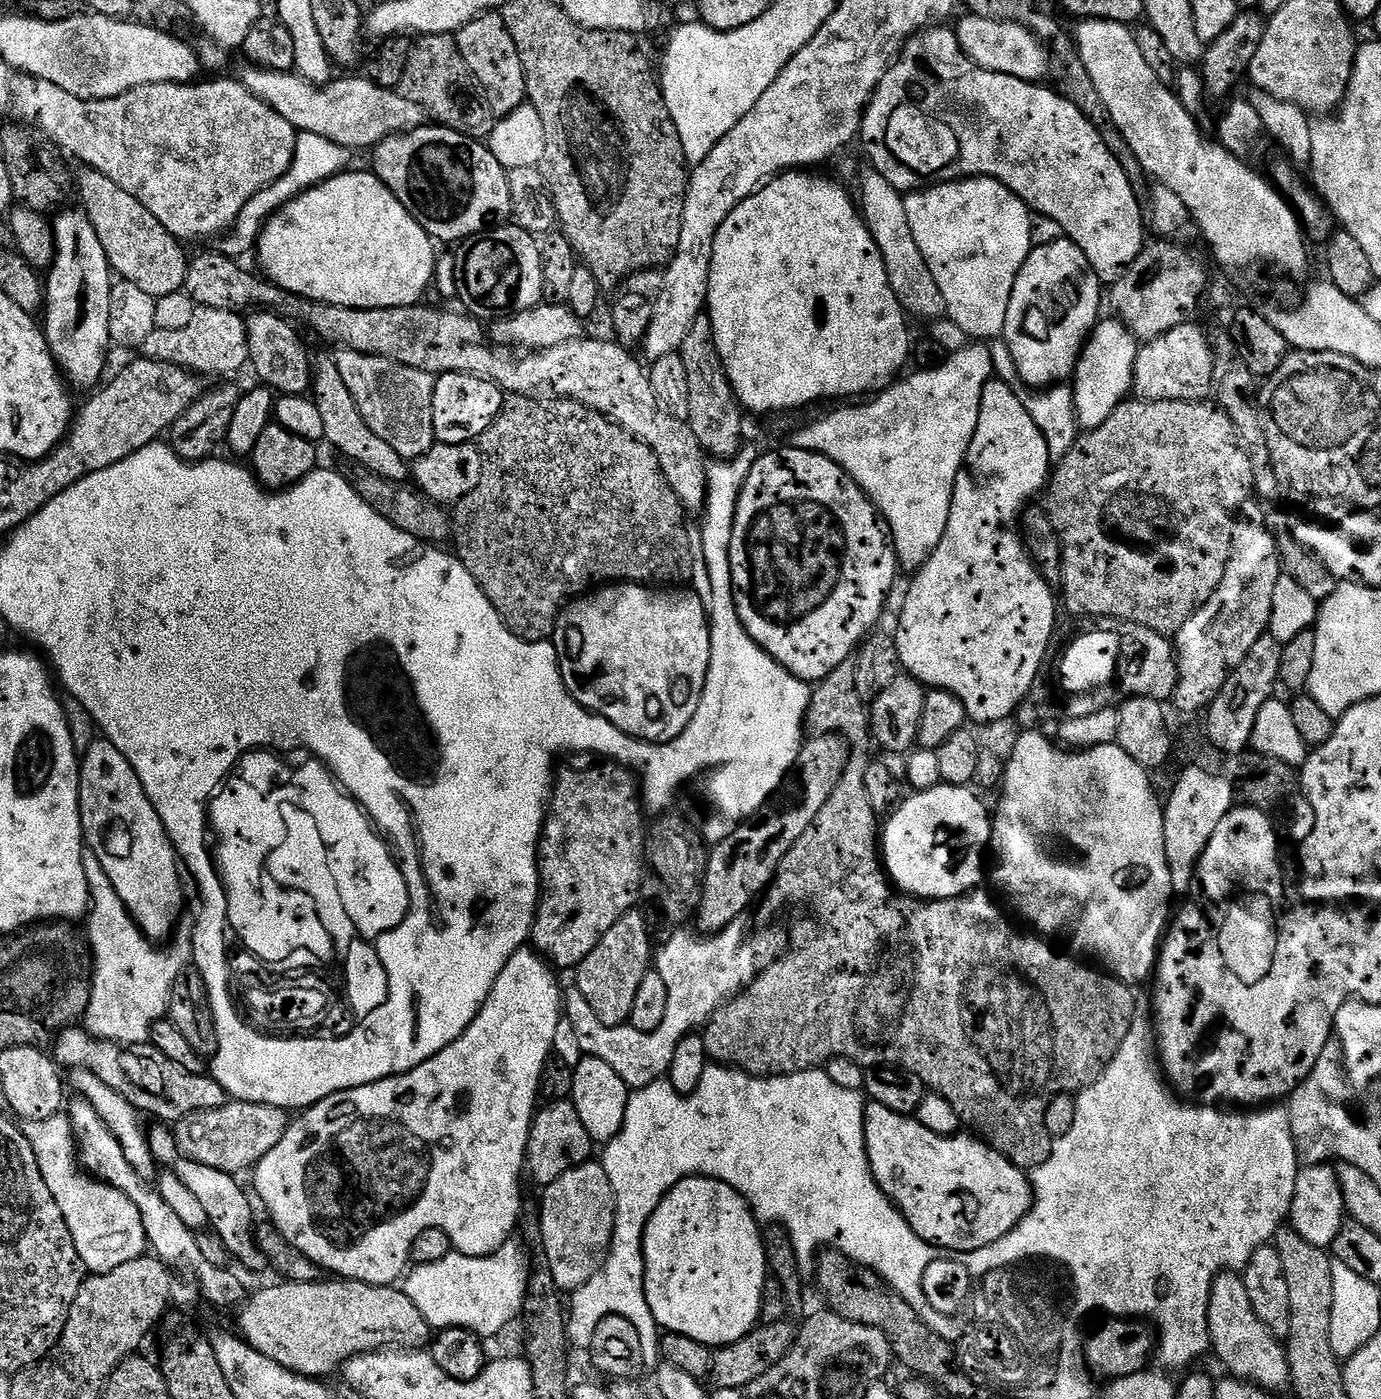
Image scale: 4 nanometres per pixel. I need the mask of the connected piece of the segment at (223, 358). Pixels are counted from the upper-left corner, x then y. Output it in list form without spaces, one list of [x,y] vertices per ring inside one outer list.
[[[197,306],[193,320],[186,327],[179,330],[162,330],[156,327],[150,338],[146,338],[142,352],[147,359],[182,366],[188,372],[197,373],[204,378],[228,378],[231,377],[228,376],[231,372],[236,372],[243,364],[245,367],[249,363],[248,325],[239,311]]]

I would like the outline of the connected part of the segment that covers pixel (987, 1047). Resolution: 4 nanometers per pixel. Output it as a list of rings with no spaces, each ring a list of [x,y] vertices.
[[[855,659],[845,660],[811,689],[806,724],[816,734],[834,732],[843,736],[848,741],[852,753],[849,755],[840,784],[834,790],[834,794],[830,794],[830,802],[826,802],[826,806],[818,810],[818,818],[814,818],[814,822],[806,826],[806,834],[802,834],[802,838],[798,838],[798,842],[790,846],[786,858],[782,858],[776,871],[776,879],[767,889],[766,901],[768,900],[772,908],[808,903],[812,907],[812,916],[816,919],[816,924],[808,924],[805,928],[798,929],[796,937],[793,940],[791,937],[790,940],[790,944],[793,944],[792,952],[785,951],[773,960],[739,996],[733,996],[709,1018],[702,1029],[704,1049],[708,1052],[709,1061],[761,1078],[792,1076],[796,1072],[816,1070],[827,1065],[833,1056],[850,1058],[850,1062],[858,1062],[865,1070],[881,1066],[906,1068],[909,1072],[918,1074],[918,1078],[922,1078],[925,1089],[939,1092],[942,1098],[946,1098],[946,1102],[950,1102],[950,1106],[954,1106],[954,1110],[958,1110],[961,1125],[968,1127],[969,1124],[973,1133],[979,1134],[984,1143],[991,1148],[997,1148],[1007,1160],[1025,1170],[1034,1170],[1042,1166],[1050,1158],[1054,1143],[1054,1138],[1046,1130],[1046,1106],[1050,1106],[1050,1102],[1058,1094],[1076,1094],[1089,1088],[1104,1073],[1114,1054],[1118,1054],[1122,1038],[1130,1034],[1132,1019],[1138,1014],[1136,996],[1132,993],[1135,991],[1107,971],[1075,955],[1067,956],[1066,953],[1051,948],[1048,945],[1051,943],[1045,937],[1039,934],[1027,936],[1026,933],[1012,928],[1011,922],[1004,917],[1003,910],[984,893],[984,890],[973,890],[949,900],[922,900],[907,894],[892,896],[893,885],[878,855],[878,813],[872,809],[864,789],[866,770],[870,763],[870,757],[864,753],[868,744],[870,745],[870,712],[865,700],[858,694]]]

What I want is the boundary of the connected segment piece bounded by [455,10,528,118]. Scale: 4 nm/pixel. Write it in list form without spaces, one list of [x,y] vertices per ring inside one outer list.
[[[499,11],[485,12],[477,20],[471,20],[455,33],[455,37],[458,50],[462,58],[466,58],[492,113],[498,118],[508,116],[526,102],[528,91],[522,70],[522,58],[518,54],[518,46],[514,46],[514,38],[510,38],[510,30],[506,30],[506,22]]]

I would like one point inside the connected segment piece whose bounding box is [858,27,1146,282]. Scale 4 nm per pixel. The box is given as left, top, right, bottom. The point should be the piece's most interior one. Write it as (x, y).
(936, 115)

